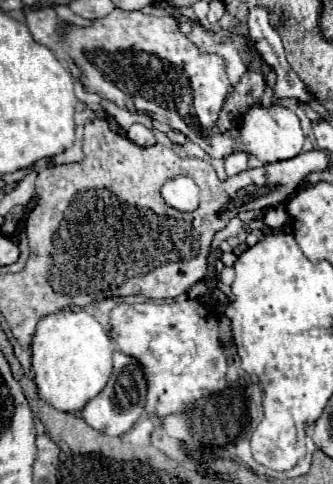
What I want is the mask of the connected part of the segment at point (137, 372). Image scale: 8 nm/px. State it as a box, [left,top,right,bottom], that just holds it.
[80,351,146,437]

